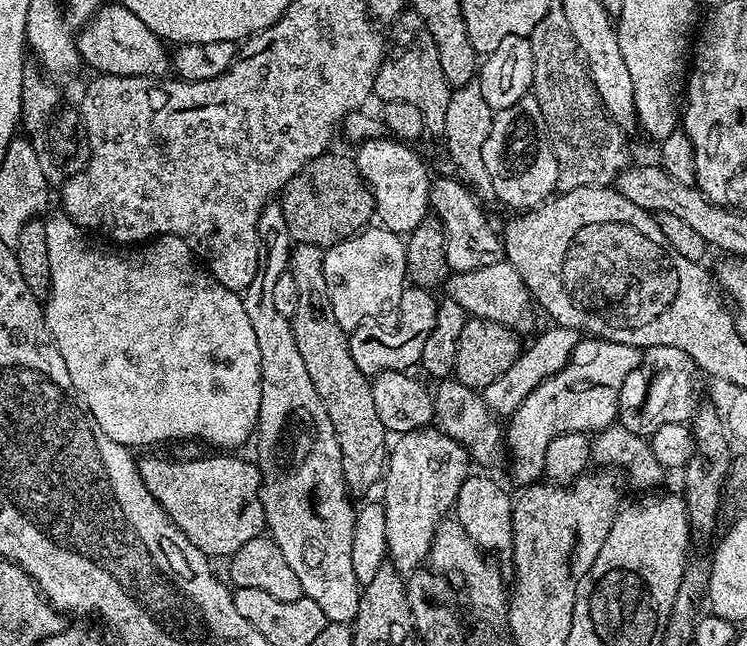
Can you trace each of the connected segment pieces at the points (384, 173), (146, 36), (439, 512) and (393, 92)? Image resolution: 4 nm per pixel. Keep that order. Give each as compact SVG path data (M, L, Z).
M395 138L366 140L354 152L356 169L367 182L376 203L375 219L390 232L409 234L430 215L428 199L433 177L428 176L424 160L407 143Z
M118 2L101 3L100 8L94 13L90 19L83 21L82 27L76 32L76 48L80 51L80 59L85 65L89 64L92 68L97 68L97 73L106 76L154 76L164 78L170 72L170 52L165 41L155 36L150 30L150 26L146 26L146 22L142 22L142 18L138 18L138 14L130 14L130 10L126 10L126 6L122 6Z
M439 427L418 428L395 437L382 477L382 505L386 516L387 555L402 574L415 572L429 559L440 521L449 515L458 490L462 490L462 482L470 474L468 464L468 449Z
M405 10L390 25L392 40L387 45L384 60L376 71L376 81L372 87L375 99L389 104L409 104L422 113L425 129L429 133L443 133L446 122L446 106L450 106L452 92L442 74L442 62L438 62L438 46L434 46L434 38L430 38L430 30L426 30L426 22L417 12Z

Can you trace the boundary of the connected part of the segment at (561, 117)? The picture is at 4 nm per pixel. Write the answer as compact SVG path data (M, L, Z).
M553 6L547 14L534 26L531 34L532 57L534 58L534 74L530 94L538 102L542 109L542 118L548 128L548 140L558 162L557 189L560 192L578 190L582 186L598 186L607 188L615 185L616 175L628 167L628 140L625 129L618 127L608 117L608 112L602 106L602 102L596 93L594 82L588 73L588 65L584 63L580 47L576 45L574 34L570 34L570 22L566 22L566 14L563 7Z

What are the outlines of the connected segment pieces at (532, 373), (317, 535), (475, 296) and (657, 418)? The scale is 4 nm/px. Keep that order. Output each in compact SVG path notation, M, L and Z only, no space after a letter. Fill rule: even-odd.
M548 326L548 329L533 342L532 345L525 347L520 353L520 357L506 370L506 374L498 374L490 386L482 390L484 402L489 410L500 418L511 417L512 413L526 402L526 398L542 382L546 382L551 376L556 376L566 365L571 364L576 347L581 344L581 333L575 332L570 328L559 326Z
M278 202L268 203L262 210L258 218L258 270L254 274L254 282L245 288L242 299L246 306L246 314L250 317L250 327L254 329L254 335L258 338L258 354L260 355L260 385L262 386L262 402L260 403L260 413L256 419L256 431L254 433L254 445L256 444L256 456L254 463L260 467L260 497L264 507L264 522L267 535L286 554L286 563L298 574L298 582L302 582L304 595L310 597L318 606L322 606L322 614L329 622L337 624L348 624L356 619L358 614L358 602L362 587L358 578L355 577L353 563L350 562L350 548L353 541L354 526L357 509L352 506L353 497L348 490L348 484L344 481L342 474L342 446L338 446L338 434L334 434L334 422L330 422L330 414L326 414L326 406L322 406L322 398L318 398L318 390L314 390L314 382L310 382L310 374L306 374L306 362L302 362L302 354L298 354L298 342L294 342L294 330L292 321L287 316L278 314L278 309L274 306L274 286L278 283L278 278L288 271L288 259L292 256L294 241L290 234L290 226L286 226L286 214L282 214L282 206Z
M507 260L489 261L474 271L453 273L444 288L448 290L447 297L458 302L475 319L498 322L520 334L525 334L534 324L534 304L528 288Z
M654 346L643 349L640 364L624 379L624 388L620 392L620 410L618 424L638 436L650 438L660 426L670 423L687 425L697 407L696 363L678 350L678 346Z

